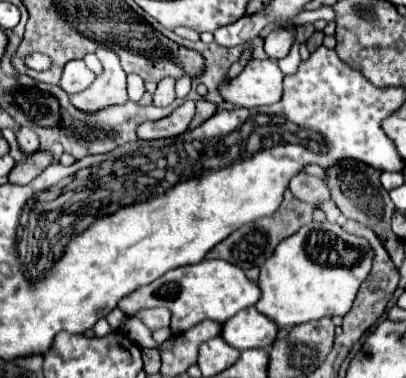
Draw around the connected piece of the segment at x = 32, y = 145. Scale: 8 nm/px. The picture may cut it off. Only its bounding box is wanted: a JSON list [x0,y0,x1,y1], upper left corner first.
[16,127,40,153]

